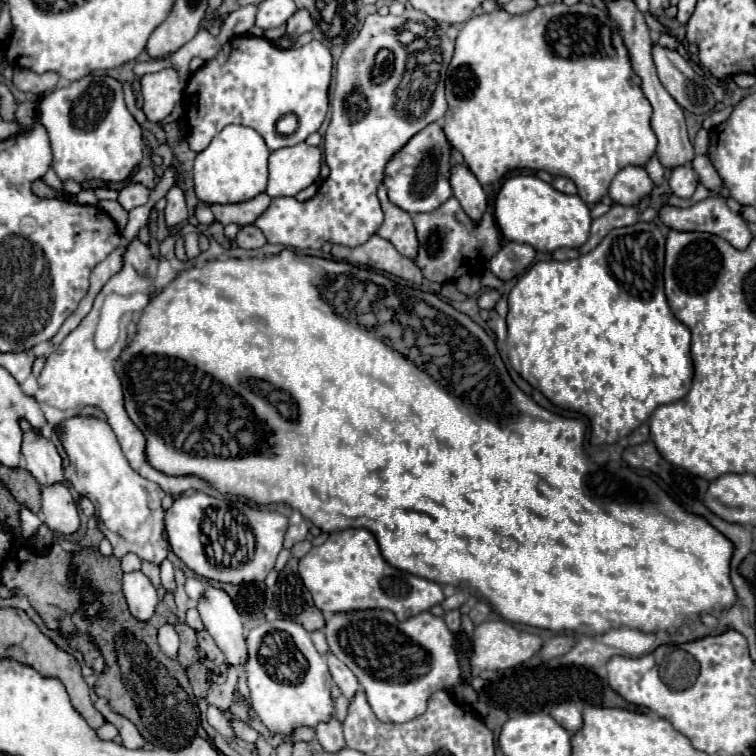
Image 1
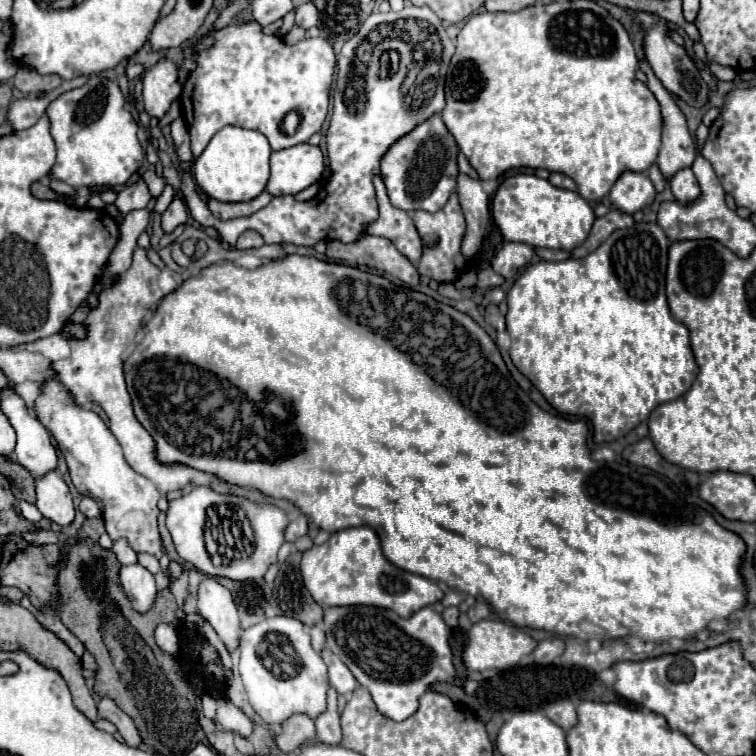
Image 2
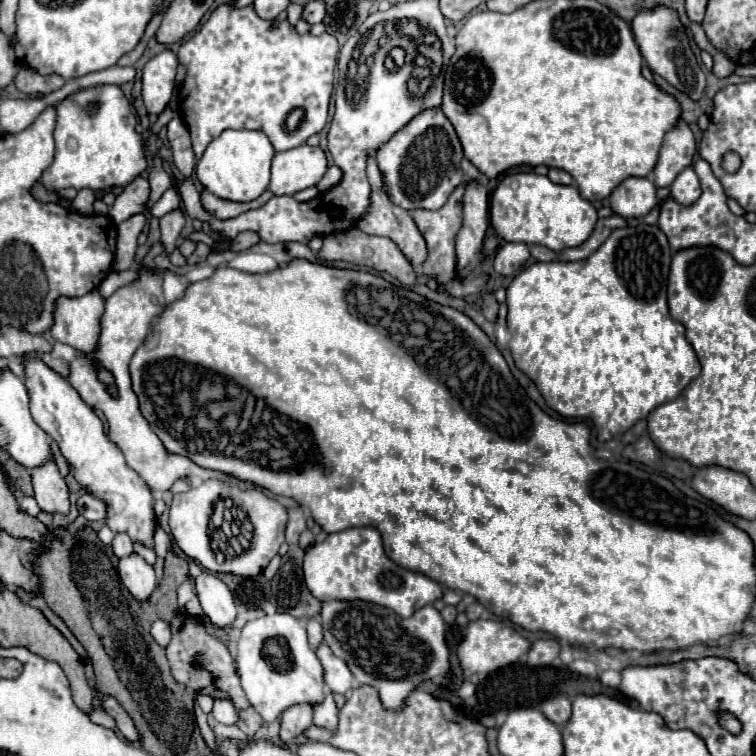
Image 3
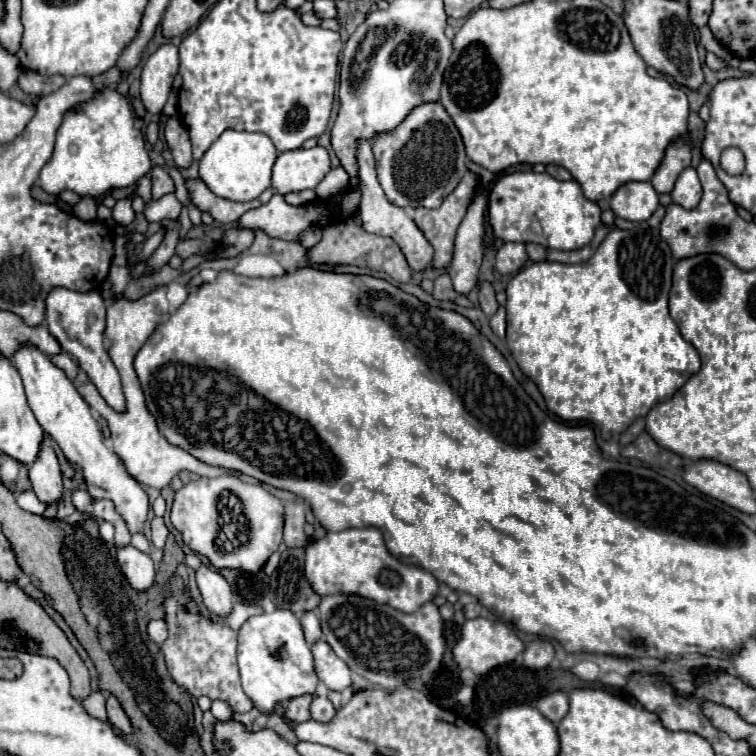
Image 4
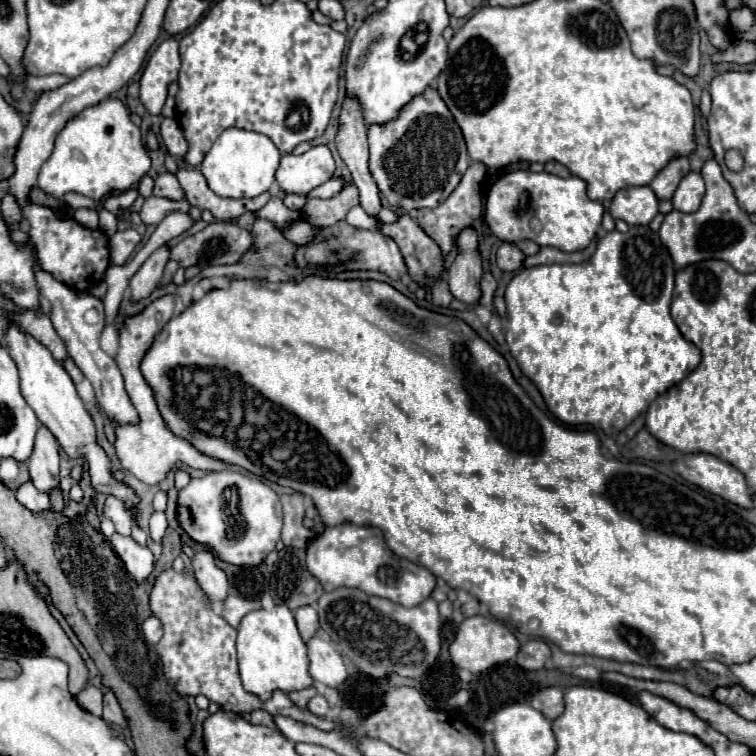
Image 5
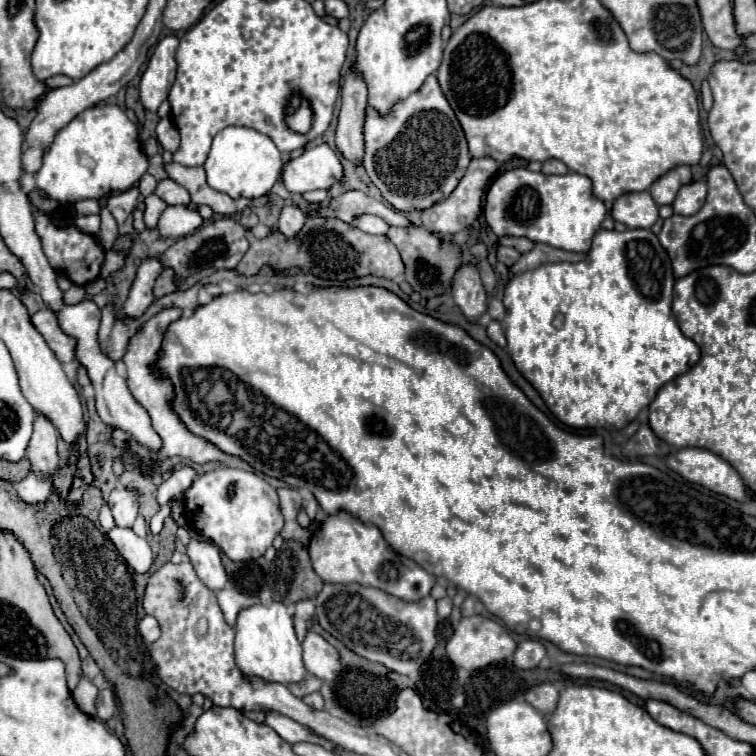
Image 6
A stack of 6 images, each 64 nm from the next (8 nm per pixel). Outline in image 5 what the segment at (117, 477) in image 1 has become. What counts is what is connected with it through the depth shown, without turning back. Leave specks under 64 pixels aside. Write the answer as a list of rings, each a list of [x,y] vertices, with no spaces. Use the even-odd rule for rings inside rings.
[[[10,322],[4,330],[4,344],[6,344],[12,360],[18,366],[22,396],[30,404],[30,408],[36,412],[38,420],[56,436],[56,440],[60,442],[60,446],[66,450],[66,454],[70,458],[82,456],[88,460],[88,472],[90,472],[92,486],[96,488],[96,492],[120,496],[120,500],[130,504],[130,510],[136,516],[138,498],[126,484],[114,480],[114,474],[110,472],[110,460],[108,460],[106,452],[96,444],[94,422],[92,422],[90,414],[86,412],[84,402],[80,400],[80,396],[74,388],[74,382],[68,376],[68,372],[64,370],[64,366],[58,360],[54,360],[54,356],[50,354],[50,350],[44,344],[40,344],[32,334],[24,332],[14,322]]]

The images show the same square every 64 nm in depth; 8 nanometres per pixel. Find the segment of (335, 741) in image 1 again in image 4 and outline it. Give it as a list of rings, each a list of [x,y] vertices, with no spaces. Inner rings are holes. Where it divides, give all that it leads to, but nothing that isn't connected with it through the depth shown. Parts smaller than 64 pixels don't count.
[[[314,696],[312,706],[310,706],[310,714],[316,722],[330,722],[332,716],[336,714],[336,710],[326,696]]]

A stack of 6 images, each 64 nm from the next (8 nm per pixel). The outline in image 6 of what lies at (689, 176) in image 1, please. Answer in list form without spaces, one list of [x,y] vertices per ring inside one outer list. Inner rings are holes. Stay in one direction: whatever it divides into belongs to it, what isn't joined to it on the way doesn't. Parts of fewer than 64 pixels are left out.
[[[692,182],[692,184],[686,184],[676,200],[674,200],[674,214],[680,214],[680,216],[692,216],[696,214],[702,204],[706,200],[706,184],[704,182]]]

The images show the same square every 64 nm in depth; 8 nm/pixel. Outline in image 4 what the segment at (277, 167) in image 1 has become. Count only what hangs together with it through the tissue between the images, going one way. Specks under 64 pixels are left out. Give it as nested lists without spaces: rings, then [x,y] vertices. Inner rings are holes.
[[[322,146],[282,152],[274,164],[272,186],[280,194],[314,190],[330,172],[330,154]]]

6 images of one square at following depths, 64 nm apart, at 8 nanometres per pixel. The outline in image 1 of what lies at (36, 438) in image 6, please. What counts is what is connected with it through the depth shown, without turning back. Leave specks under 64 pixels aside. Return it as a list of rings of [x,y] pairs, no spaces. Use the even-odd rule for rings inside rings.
[[[50,484],[40,488],[40,512],[44,516],[44,522],[62,534],[72,534],[80,526],[78,510],[74,504],[74,498],[66,484]]]

